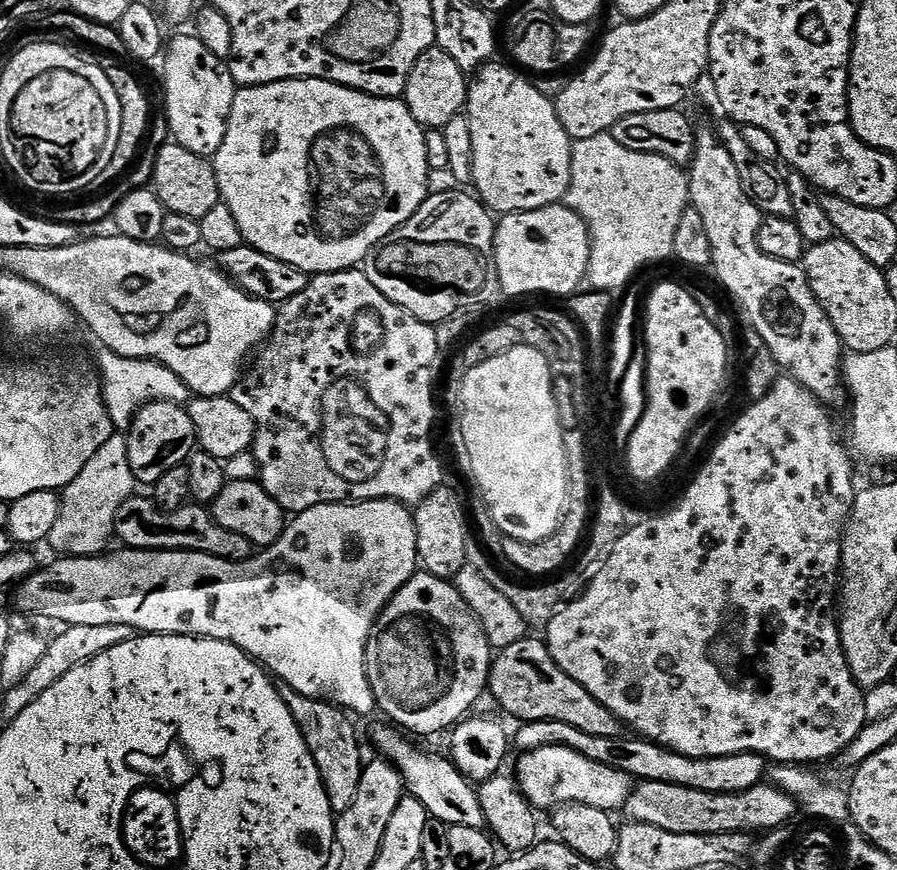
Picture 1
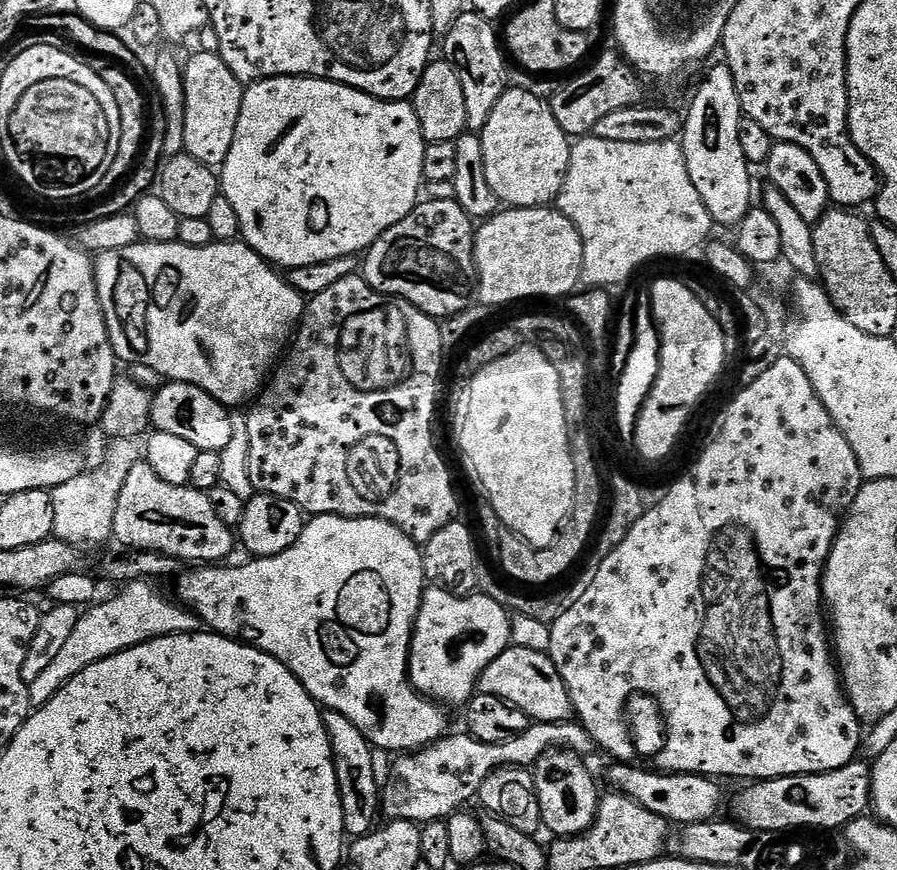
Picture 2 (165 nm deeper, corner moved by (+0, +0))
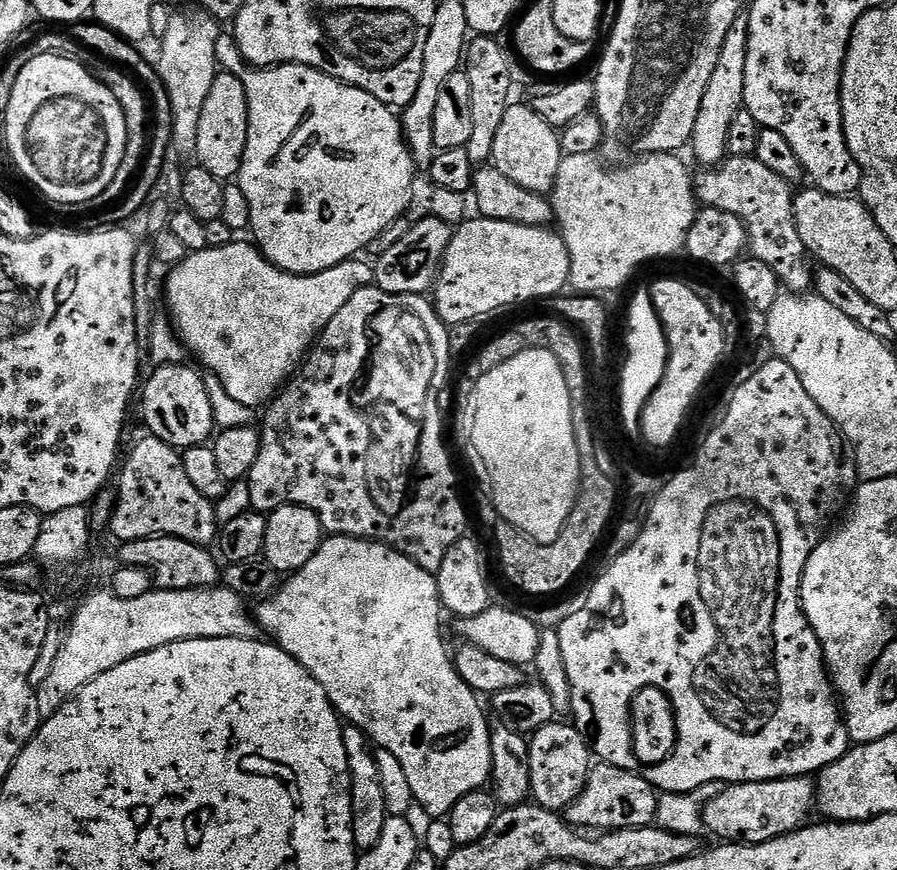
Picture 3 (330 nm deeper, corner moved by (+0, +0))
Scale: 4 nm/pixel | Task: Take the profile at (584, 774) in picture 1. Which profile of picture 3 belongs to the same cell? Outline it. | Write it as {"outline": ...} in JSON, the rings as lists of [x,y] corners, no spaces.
{"outline":[[[806,776],[733,784],[717,791],[716,797],[704,805],[704,826],[709,833],[712,831],[714,835],[721,836],[719,839],[724,842],[765,844],[805,827],[807,816],[814,812],[815,798],[816,785]]]}

